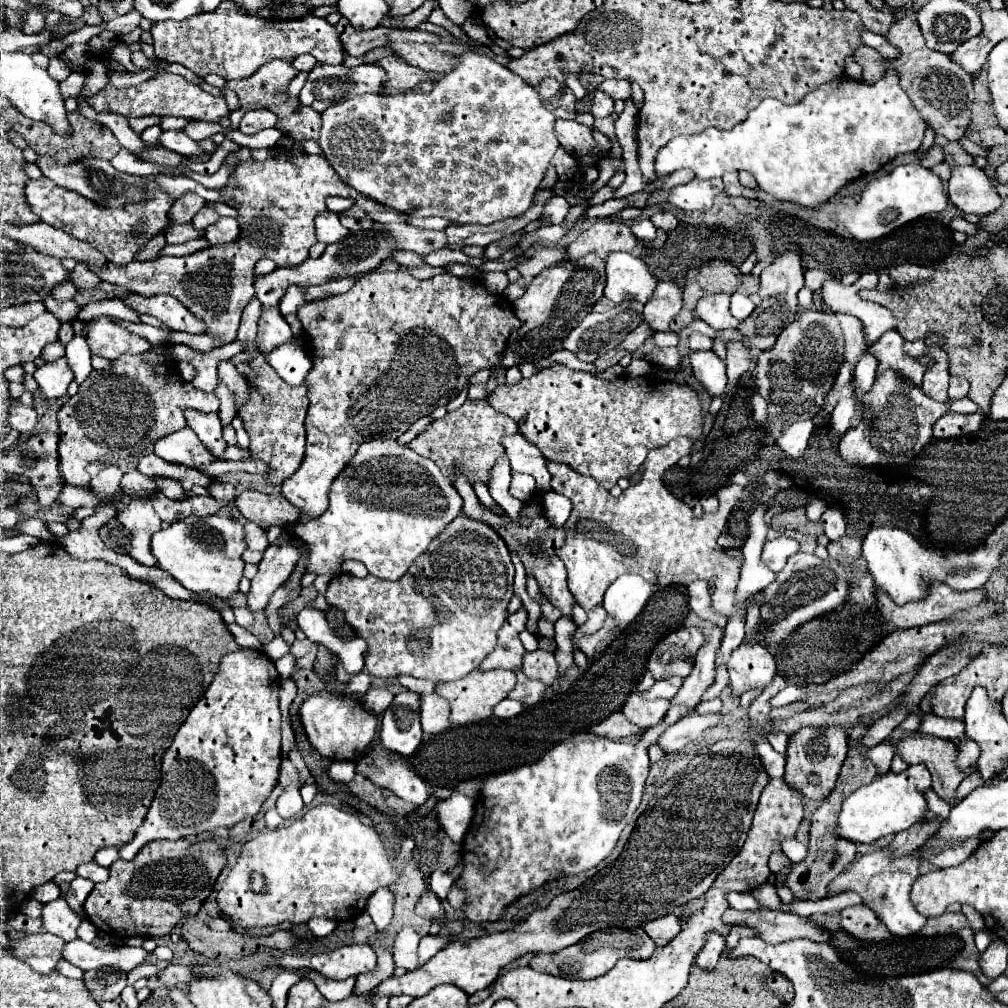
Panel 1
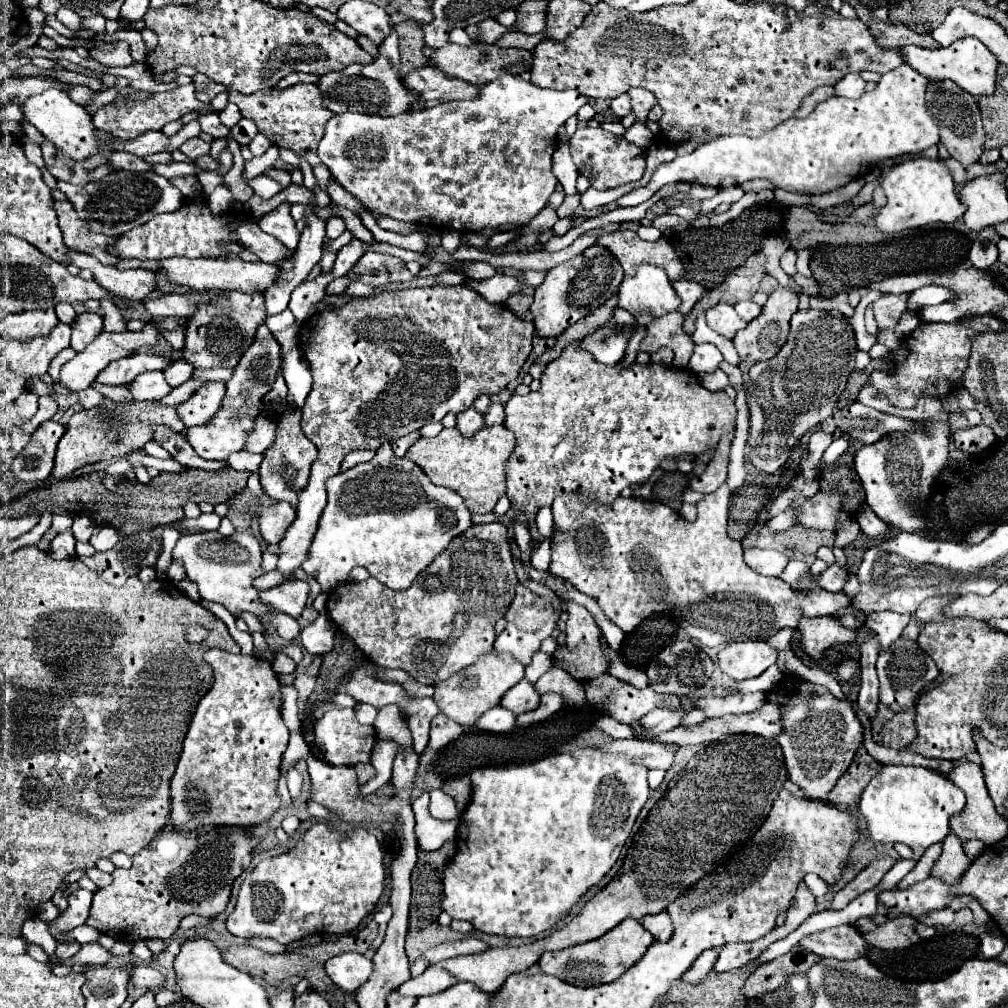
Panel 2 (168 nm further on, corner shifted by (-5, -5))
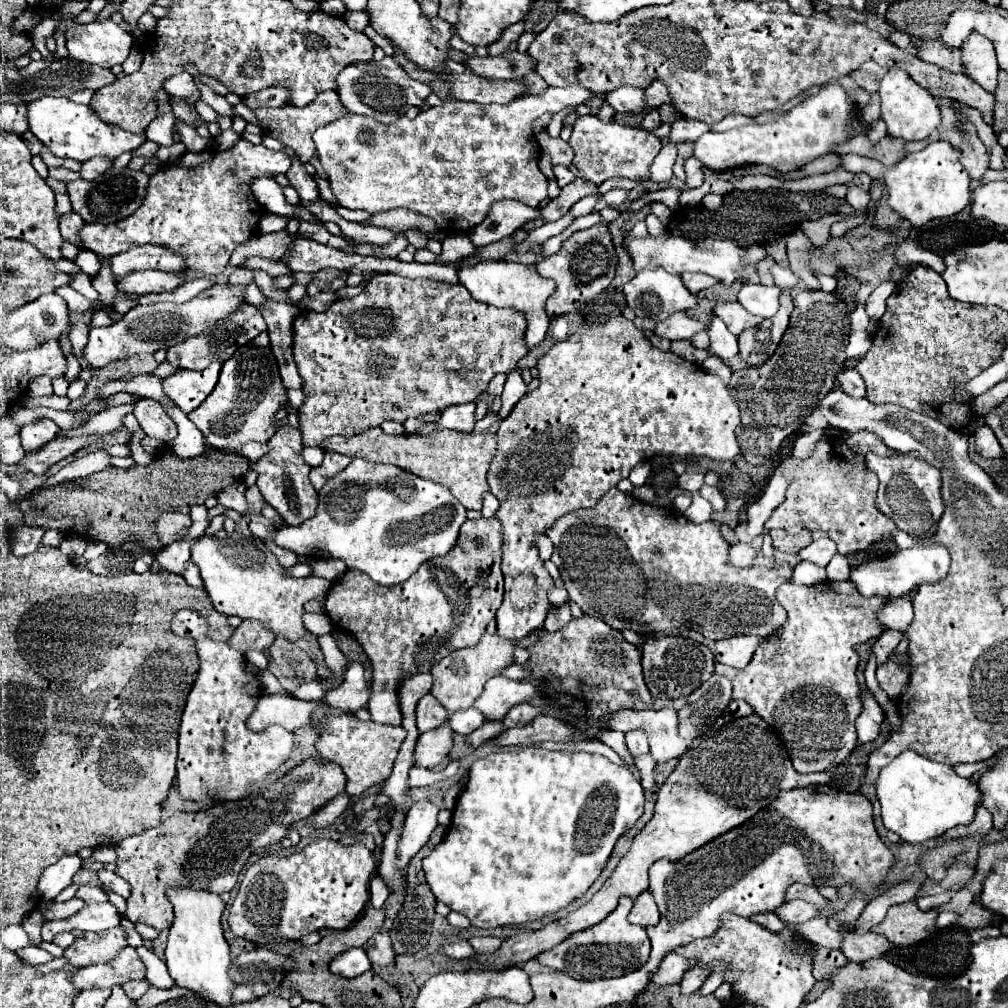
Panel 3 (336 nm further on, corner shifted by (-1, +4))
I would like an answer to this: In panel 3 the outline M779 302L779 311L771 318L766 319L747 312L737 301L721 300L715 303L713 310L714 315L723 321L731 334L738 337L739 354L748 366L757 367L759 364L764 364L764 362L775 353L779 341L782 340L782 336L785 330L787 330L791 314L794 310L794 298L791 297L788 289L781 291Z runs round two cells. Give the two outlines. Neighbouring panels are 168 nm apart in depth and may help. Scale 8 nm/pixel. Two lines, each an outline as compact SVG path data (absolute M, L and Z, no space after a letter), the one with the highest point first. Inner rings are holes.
M784 289L779 295L779 311L756 327L747 328L738 337L738 351L748 366L764 364L775 353L779 341L787 330L794 310L794 298Z
M721 300L716 302L713 312L715 316L718 316L723 321L729 332L734 334L735 337L739 337L741 332L744 332L747 328L761 324L763 320L761 316L747 312L737 301Z

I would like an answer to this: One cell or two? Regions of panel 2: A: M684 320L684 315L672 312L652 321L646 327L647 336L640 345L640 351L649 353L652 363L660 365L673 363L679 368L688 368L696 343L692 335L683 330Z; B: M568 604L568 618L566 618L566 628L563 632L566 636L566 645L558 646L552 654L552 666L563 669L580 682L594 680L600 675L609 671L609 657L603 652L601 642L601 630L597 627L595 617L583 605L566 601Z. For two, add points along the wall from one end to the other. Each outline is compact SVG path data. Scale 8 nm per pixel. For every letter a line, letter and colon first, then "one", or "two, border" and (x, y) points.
A: two, border (649, 353), (665, 346), (672, 352), (673, 362)
B: one

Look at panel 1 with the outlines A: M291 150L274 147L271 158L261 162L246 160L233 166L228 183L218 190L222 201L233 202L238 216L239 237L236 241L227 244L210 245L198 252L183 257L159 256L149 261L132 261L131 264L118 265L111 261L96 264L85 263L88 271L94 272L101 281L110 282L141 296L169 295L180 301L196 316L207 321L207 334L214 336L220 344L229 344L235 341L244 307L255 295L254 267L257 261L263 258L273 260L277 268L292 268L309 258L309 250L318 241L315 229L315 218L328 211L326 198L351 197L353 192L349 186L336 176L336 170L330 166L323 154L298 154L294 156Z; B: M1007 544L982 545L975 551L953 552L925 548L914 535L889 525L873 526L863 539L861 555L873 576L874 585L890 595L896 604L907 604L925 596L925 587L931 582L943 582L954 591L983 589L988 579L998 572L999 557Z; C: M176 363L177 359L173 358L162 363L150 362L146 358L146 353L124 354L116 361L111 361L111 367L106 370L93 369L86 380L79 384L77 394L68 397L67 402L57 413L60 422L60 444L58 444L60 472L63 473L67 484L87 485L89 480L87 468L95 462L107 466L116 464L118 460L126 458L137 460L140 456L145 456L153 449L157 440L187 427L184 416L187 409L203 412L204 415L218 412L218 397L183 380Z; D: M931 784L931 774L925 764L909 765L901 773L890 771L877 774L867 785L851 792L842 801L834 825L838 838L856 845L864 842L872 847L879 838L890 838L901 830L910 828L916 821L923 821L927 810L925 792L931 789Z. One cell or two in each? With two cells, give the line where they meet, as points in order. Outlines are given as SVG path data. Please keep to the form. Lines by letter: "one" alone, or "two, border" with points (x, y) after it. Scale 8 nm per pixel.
A: one
B: one
C: one
D: one

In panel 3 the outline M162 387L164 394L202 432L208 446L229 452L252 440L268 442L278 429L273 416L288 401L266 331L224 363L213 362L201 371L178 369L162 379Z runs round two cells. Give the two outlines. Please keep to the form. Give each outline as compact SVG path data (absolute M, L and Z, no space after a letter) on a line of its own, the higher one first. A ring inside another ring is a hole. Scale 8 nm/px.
M263 331L222 363L213 392L187 418L202 432L204 442L212 449L234 452L252 440L268 442L278 429L272 421L273 416L286 401L286 388L281 382L277 359L271 351L268 332Z
M213 362L201 371L178 369L162 379L163 392L182 412L189 415L213 392L221 367L222 363Z

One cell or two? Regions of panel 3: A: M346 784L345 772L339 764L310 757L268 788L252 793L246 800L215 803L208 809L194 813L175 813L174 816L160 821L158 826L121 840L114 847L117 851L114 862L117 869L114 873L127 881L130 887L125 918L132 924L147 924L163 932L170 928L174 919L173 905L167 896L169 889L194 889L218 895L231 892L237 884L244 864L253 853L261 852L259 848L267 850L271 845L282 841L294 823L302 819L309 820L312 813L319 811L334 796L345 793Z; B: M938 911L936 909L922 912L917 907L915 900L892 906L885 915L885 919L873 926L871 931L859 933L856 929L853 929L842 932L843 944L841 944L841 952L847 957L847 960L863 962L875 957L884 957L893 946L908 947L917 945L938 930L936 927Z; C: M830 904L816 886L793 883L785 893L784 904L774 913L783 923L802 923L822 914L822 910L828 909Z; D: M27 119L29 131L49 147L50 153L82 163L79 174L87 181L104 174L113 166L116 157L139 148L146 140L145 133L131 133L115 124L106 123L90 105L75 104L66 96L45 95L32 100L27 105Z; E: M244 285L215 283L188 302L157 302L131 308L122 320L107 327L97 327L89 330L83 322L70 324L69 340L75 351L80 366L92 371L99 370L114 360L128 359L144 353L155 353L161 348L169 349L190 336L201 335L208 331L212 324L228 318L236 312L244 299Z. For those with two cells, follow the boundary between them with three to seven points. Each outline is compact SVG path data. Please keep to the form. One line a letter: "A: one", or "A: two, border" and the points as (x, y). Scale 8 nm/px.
A: one
B: two, border (871, 931), (882, 935), (892, 946)
C: two, border (784, 903), (802, 898), (815, 904), (821, 910)
D: two, border (115, 158), (99, 154), (82, 163)
E: two, border (90, 330), (87, 334), (86, 344), (82, 349), (83, 360), (89, 367)

